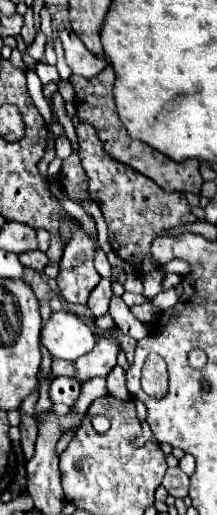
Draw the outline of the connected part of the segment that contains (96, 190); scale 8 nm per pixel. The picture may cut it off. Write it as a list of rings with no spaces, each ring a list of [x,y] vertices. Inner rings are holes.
[[[80,121],[76,125],[78,135],[78,155],[82,161],[82,167],[88,175],[88,193],[90,199],[94,199],[100,205],[100,211],[104,213],[104,219],[108,223],[108,235],[112,249],[116,255],[124,261],[128,261],[136,273],[140,273],[144,295],[154,297],[162,291],[164,273],[160,265],[150,255],[150,245],[156,237],[164,235],[176,225],[194,223],[196,215],[192,213],[186,197],[182,193],[166,193],[162,187],[158,187],[152,179],[144,177],[136,169],[112,159],[104,147],[102,141],[96,135],[96,129],[90,123]]]

